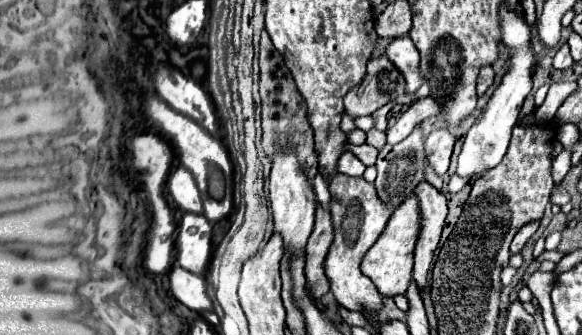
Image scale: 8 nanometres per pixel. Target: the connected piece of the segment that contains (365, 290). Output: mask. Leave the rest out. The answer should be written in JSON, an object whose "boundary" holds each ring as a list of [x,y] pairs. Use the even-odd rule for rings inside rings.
{"boundary":[[[338,173],[338,177],[330,181],[330,191],[332,191],[334,243],[324,263],[326,275],[330,279],[330,289],[342,307],[350,311],[364,311],[368,315],[376,315],[382,309],[384,301],[378,289],[374,287],[374,283],[366,275],[362,275],[360,263],[366,251],[378,241],[392,213],[384,203],[380,203],[374,191],[374,185],[366,183],[362,177],[354,179],[354,177],[346,177]]]}

